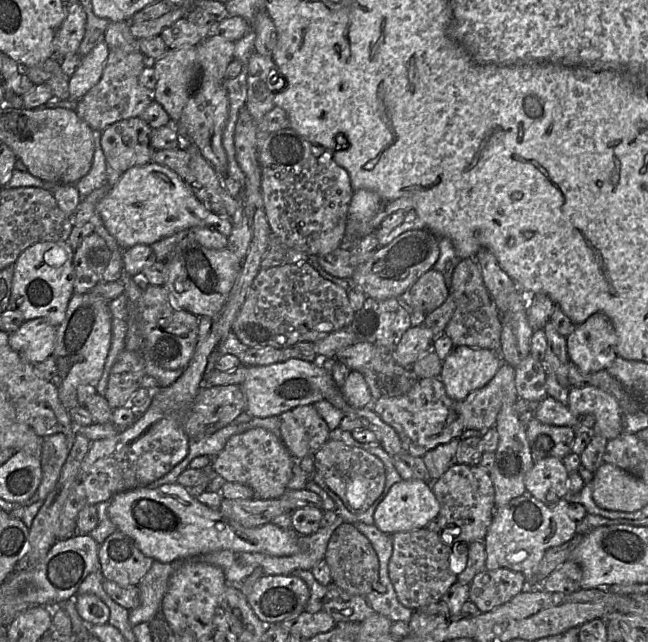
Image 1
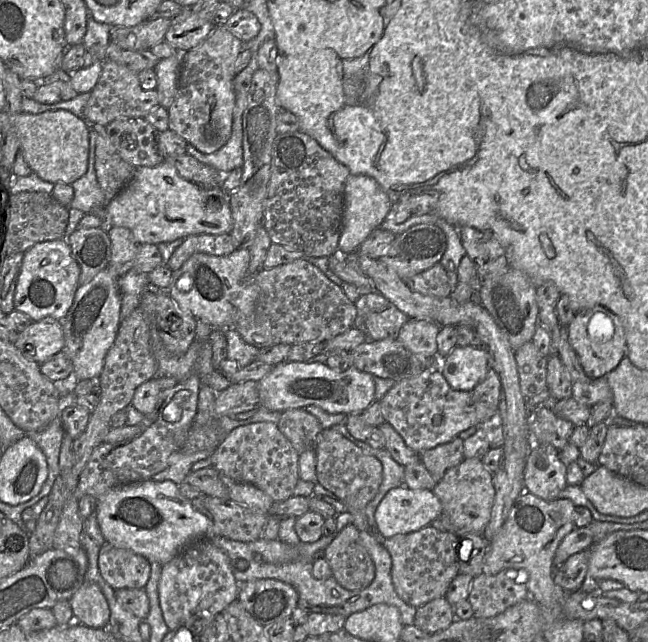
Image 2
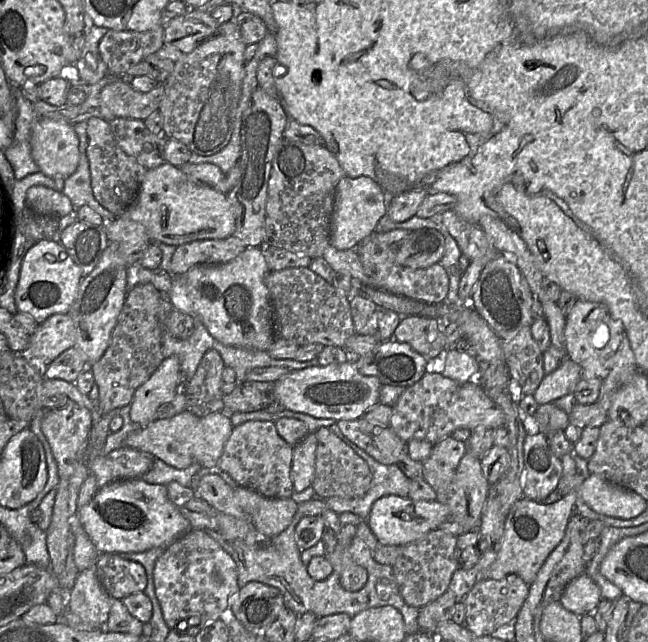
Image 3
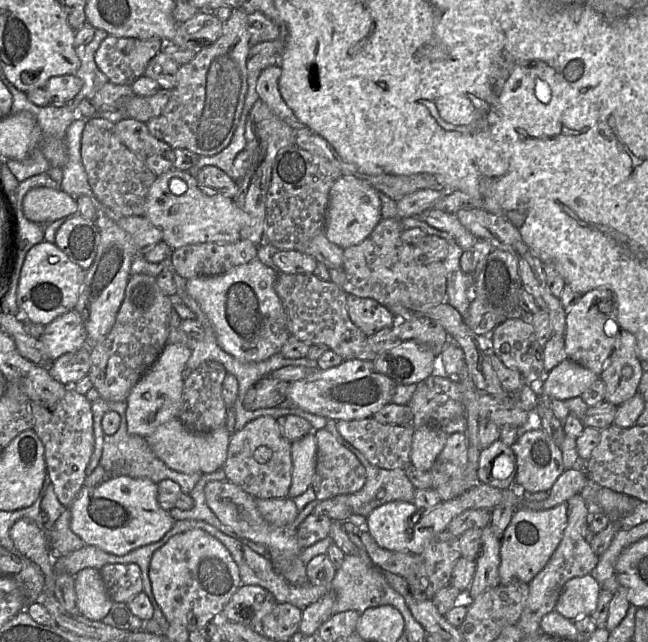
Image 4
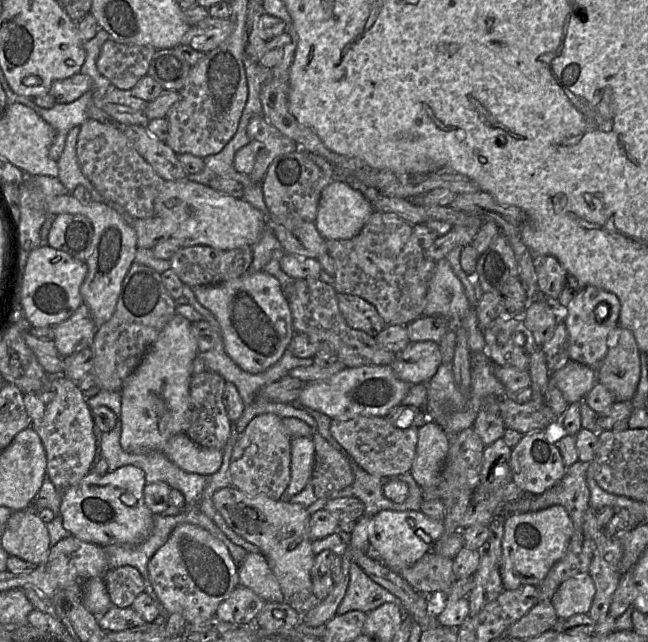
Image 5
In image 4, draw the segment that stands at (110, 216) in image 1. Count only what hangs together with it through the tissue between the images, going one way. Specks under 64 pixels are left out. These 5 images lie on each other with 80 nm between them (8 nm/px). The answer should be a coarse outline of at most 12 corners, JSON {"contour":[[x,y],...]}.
{"contour":[[189,170],[156,177],[144,216],[172,249],[235,242],[250,220]]}

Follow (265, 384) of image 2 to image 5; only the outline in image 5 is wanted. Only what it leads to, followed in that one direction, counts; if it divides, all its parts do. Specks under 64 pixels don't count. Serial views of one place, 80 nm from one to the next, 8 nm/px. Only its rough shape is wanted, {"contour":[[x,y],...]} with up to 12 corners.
{"contour":[[390,366],[346,367],[306,383],[303,409],[384,417],[410,386]]}

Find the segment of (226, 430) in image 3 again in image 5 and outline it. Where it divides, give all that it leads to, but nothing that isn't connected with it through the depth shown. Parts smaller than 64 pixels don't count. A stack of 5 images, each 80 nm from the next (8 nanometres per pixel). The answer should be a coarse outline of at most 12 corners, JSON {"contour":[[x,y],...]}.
{"contour":[[186,433],[162,452],[185,472],[217,472],[223,450],[202,447]]}

